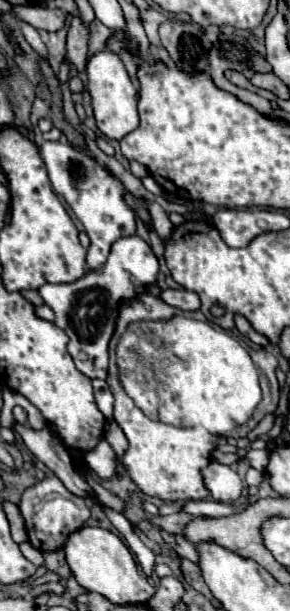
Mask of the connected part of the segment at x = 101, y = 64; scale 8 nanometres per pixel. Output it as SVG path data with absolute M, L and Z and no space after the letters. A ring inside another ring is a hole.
M99 52L87 62L87 90L91 94L91 106L95 112L95 122L101 134L109 140L121 140L139 126L137 114L137 88L131 84L129 74L115 52Z

